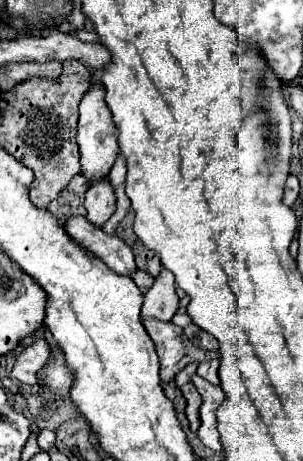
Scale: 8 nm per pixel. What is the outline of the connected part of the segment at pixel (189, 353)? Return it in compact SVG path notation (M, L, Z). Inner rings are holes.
M143 320L151 340L155 342L159 362L161 362L161 380L163 384L173 380L177 372L181 372L189 362L205 362L217 358L217 352L203 352L195 344L191 344L179 326L173 322L159 324L157 320Z

